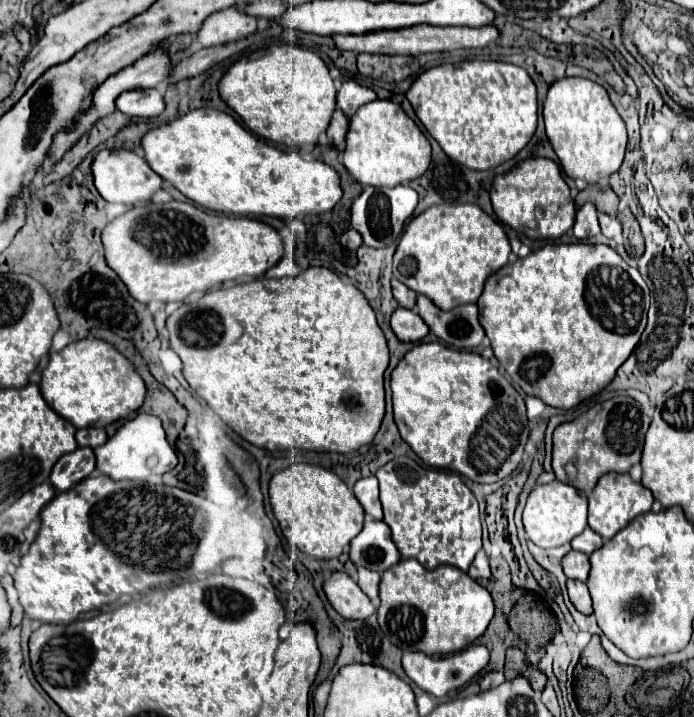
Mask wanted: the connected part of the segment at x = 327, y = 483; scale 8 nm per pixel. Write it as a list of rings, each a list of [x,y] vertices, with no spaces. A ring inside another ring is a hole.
[[[294,464],[270,480],[270,504],[284,536],[312,558],[336,558],[362,530],[364,508],[354,492],[330,470],[312,464]]]

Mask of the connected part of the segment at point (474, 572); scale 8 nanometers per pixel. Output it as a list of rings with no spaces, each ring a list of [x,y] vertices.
[[[480,550],[480,552],[476,554],[476,558],[474,558],[474,562],[472,562],[472,566],[470,566],[468,574],[470,574],[470,576],[472,576],[474,580],[478,580],[478,578],[490,578],[490,568],[488,568],[488,558],[486,558],[484,550]]]

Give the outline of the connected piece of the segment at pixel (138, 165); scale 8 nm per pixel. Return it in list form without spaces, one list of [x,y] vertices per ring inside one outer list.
[[[100,150],[92,164],[94,184],[100,196],[106,202],[120,202],[120,204],[138,204],[148,202],[152,194],[162,188],[164,180],[158,176],[146,162],[146,158],[130,152],[130,150]]]

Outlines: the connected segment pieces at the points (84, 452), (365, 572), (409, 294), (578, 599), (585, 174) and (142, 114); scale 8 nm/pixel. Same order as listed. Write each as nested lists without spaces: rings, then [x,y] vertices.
[[[76,448],[70,454],[64,454],[52,468],[50,474],[50,484],[58,490],[64,492],[70,486],[78,484],[84,480],[88,474],[96,470],[96,458],[92,448]]]
[[[358,568],[358,586],[362,588],[362,592],[378,606],[380,598],[378,598],[378,584],[380,584],[380,574],[368,568]]]
[[[396,278],[392,280],[392,292],[394,292],[394,298],[398,300],[398,304],[402,308],[408,308],[408,310],[416,308],[416,292],[410,290],[408,286],[404,286],[402,282],[398,282]]]
[[[568,580],[566,582],[568,586],[568,594],[570,594],[570,600],[572,604],[582,612],[582,614],[592,614],[592,598],[590,598],[590,592],[588,592],[588,586],[580,580]]]
[[[588,78],[556,80],[544,102],[544,124],[558,160],[572,180],[582,178],[588,184],[598,184],[600,178],[608,178],[620,168],[628,142],[626,124],[600,84]]]
[[[156,88],[122,92],[116,102],[120,112],[128,116],[138,116],[138,118],[154,118],[164,110],[164,96]]]

